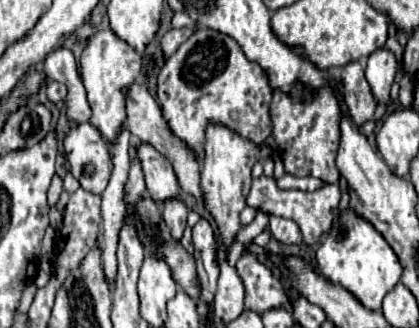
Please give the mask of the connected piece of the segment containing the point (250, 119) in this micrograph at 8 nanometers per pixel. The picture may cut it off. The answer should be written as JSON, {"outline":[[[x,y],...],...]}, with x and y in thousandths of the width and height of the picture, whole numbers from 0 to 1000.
{"outline":[[[477,85],[391,189],[377,226],[372,293],[401,390],[453,451],[473,494],[487,482],[492,384],[501,378],[539,384],[616,445],[649,409],[649,268],[635,226],[616,195],[587,183],[549,110],[501,85]]]}

